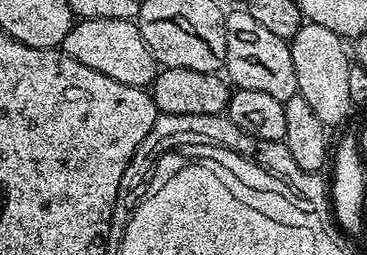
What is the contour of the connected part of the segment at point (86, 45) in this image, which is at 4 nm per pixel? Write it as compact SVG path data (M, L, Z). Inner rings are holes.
M98 17L73 22L70 33L66 33L64 38L62 50L74 57L78 65L106 73L106 77L114 77L114 81L122 81L122 85L148 89L158 74L156 58L150 53L138 25L131 19L113 21L110 17Z

